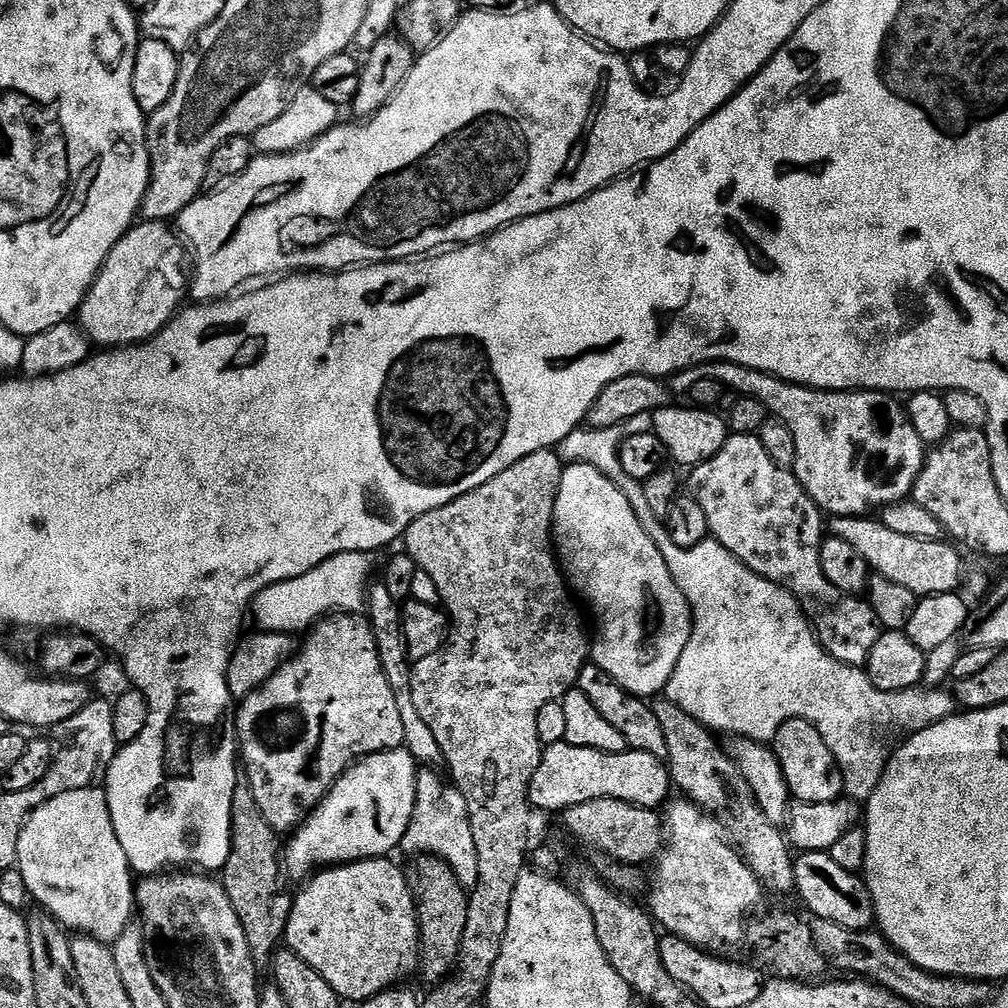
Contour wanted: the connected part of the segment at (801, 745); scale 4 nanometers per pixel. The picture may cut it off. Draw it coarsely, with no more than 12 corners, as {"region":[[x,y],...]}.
{"region":[[787,720],[774,751],[801,804],[841,799],[844,776],[816,725]]}

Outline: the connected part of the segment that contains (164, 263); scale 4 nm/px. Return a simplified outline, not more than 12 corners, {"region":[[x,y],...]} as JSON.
{"region":[[162,220],[110,250],[78,313],[97,349],[181,311],[186,248]]}

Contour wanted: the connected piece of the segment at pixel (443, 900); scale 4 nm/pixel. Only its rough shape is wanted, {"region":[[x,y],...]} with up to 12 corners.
{"region":[[436,856],[407,865],[419,971],[453,975],[469,893]]}

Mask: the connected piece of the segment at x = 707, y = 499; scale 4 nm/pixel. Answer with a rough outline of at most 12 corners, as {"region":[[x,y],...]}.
{"region":[[759,435],[691,469],[711,539],[796,597],[838,662],[880,637],[822,574],[826,524]]}

